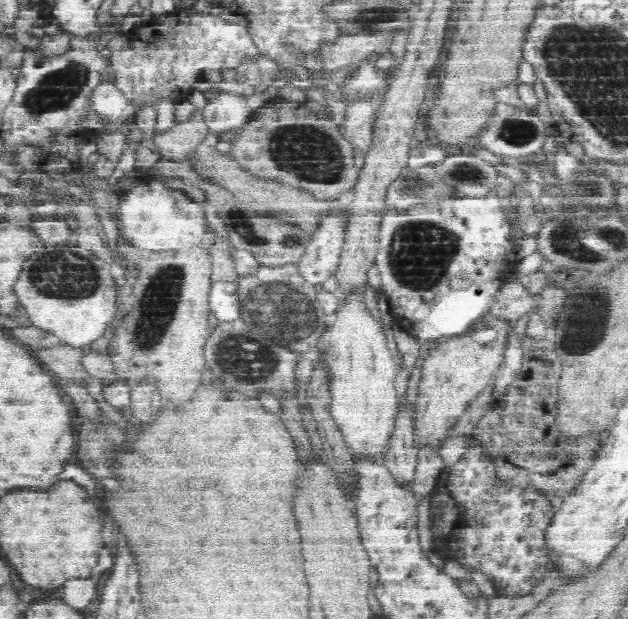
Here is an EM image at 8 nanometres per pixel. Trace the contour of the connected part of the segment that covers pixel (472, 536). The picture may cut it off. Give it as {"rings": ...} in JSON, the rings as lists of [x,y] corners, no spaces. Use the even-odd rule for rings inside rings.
{"rings":[[[471,435],[471,440],[467,441],[467,451],[465,455],[453,463],[444,467],[453,475],[461,475],[461,477],[447,477],[447,481],[439,481],[436,483],[437,491],[441,493],[431,493],[429,497],[429,507],[431,513],[431,533],[432,537],[463,537],[457,541],[432,541],[435,545],[437,555],[443,557],[451,557],[451,561],[459,563],[466,571],[477,571],[481,575],[485,575],[493,584],[496,598],[501,597],[523,597],[529,595],[533,591],[533,587],[539,585],[539,581],[545,577],[547,571],[547,529],[551,525],[551,519],[557,513],[553,509],[553,505],[549,502],[547,494],[537,489],[531,483],[513,482],[507,476],[501,476],[497,471],[496,455],[492,455],[479,439]],[[457,505],[499,505],[499,507],[457,507]]]}

